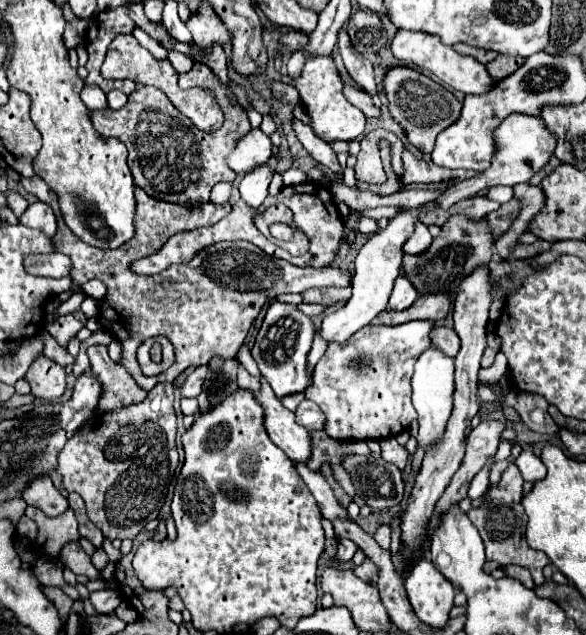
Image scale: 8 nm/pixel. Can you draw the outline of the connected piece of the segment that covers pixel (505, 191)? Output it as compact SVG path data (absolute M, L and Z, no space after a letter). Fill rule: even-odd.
M498 186L498 188L490 188L490 190L488 190L488 196L490 196L492 200L504 204L504 202L508 202L514 194L512 194L512 188L510 188L510 186Z

